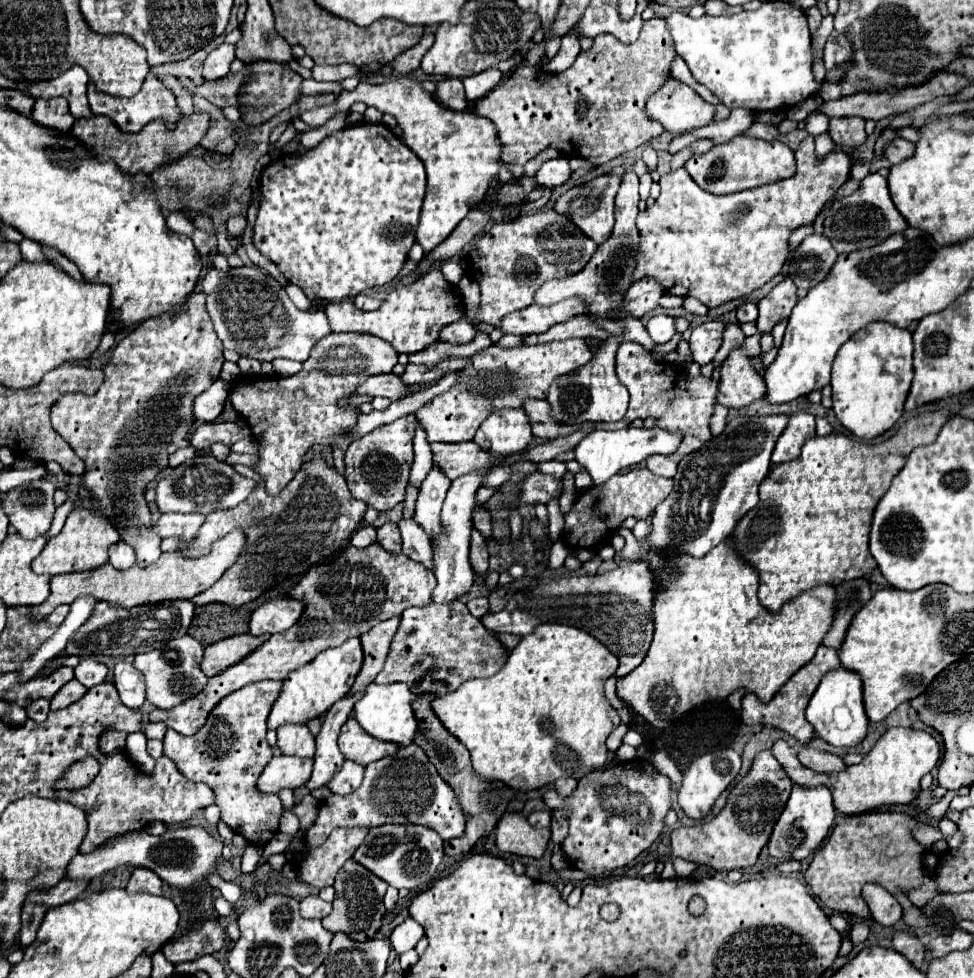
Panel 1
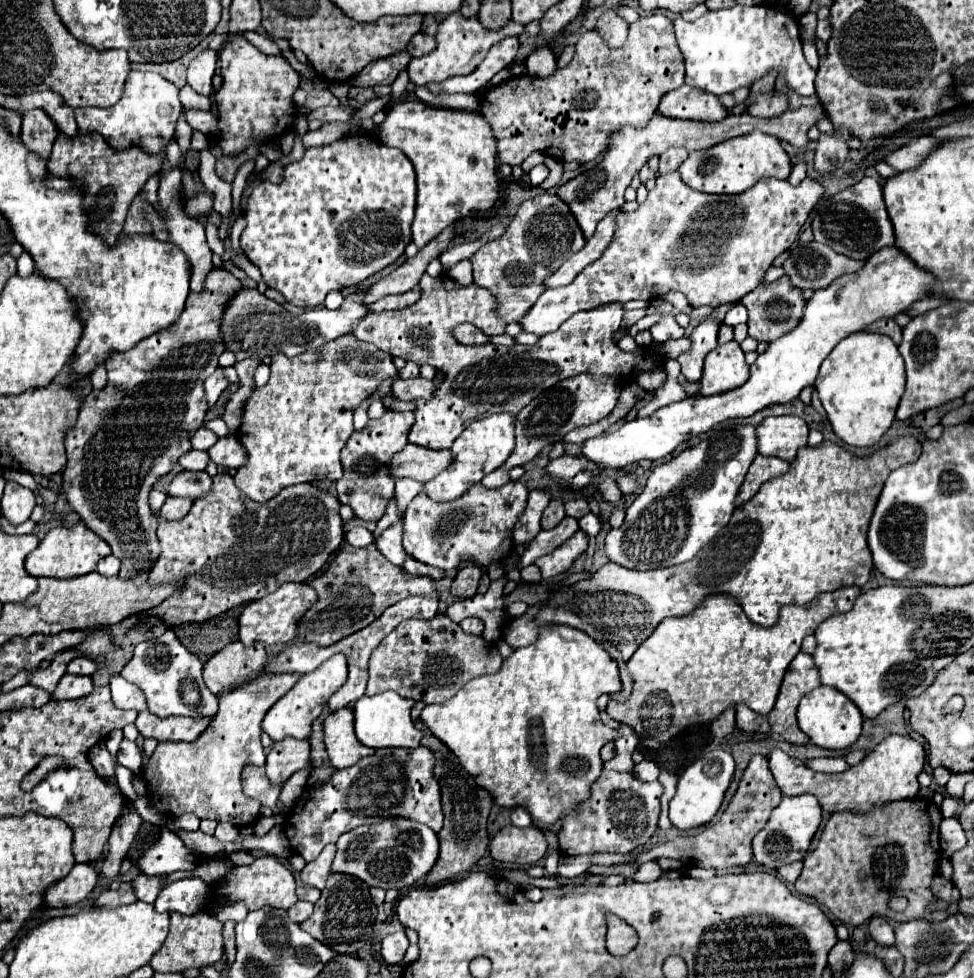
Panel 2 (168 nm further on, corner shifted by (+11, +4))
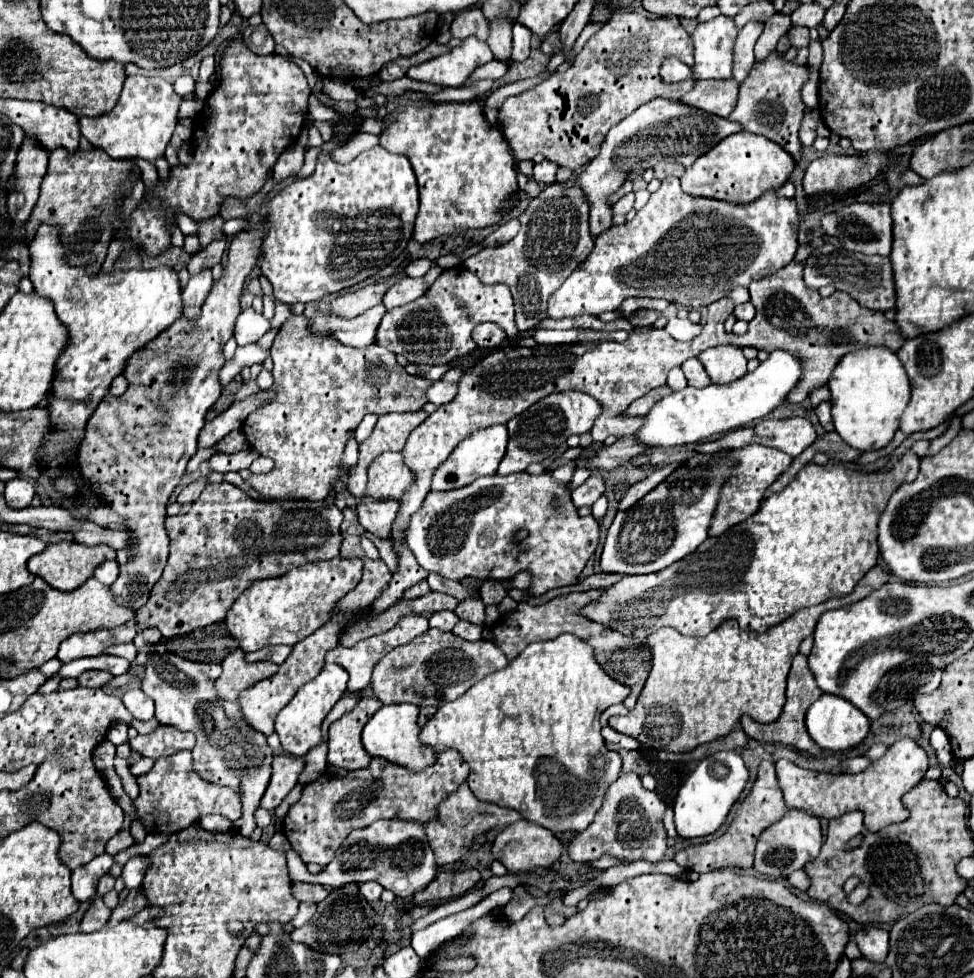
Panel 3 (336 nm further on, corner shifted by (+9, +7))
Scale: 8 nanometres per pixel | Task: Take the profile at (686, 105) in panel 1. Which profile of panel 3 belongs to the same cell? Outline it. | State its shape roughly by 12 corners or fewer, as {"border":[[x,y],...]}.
{"border":[[697,82],[681,98],[689,106],[727,118],[739,82]]}

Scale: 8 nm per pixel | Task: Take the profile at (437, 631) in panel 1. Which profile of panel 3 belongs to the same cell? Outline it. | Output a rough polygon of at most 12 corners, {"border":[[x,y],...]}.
{"border":[[431,628],[373,670],[383,704],[439,708],[507,656]]}

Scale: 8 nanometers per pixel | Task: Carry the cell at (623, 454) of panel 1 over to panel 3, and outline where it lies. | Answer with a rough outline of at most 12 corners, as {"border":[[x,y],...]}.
{"border":[[775,350],[731,384],[687,386],[645,416],[649,448],[695,444],[765,418],[801,376]]}

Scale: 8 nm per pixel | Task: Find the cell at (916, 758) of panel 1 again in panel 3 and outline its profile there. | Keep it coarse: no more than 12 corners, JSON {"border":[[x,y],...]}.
{"border":[[911,738],[859,774],[777,760],[787,808],[817,818],[859,810],[877,832],[909,818],[903,794],[927,754]]}

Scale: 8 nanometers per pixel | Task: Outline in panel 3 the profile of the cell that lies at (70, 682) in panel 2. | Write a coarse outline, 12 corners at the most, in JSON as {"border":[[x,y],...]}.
{"border":[[97,670],[83,672],[79,686],[101,688],[113,676]]}

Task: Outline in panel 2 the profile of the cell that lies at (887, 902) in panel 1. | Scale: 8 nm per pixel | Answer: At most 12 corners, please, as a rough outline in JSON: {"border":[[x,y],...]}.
{"border":[[871,917],[869,937],[893,945],[895,935],[883,917]]}

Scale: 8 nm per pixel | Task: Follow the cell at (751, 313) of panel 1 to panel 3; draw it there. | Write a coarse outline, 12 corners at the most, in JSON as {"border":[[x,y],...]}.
{"border":[[751,302],[735,308],[735,318],[751,322],[755,306]]}

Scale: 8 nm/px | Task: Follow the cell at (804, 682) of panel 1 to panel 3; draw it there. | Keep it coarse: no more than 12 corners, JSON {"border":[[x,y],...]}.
{"border":[[797,654],[787,678],[787,702],[773,724],[741,718],[757,742],[779,742],[817,756],[805,712],[823,692]]}

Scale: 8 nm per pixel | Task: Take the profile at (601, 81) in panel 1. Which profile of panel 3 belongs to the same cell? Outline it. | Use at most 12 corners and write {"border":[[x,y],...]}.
{"border":[[617,12],[567,72],[503,102],[515,160],[571,170],[693,62],[677,16]]}

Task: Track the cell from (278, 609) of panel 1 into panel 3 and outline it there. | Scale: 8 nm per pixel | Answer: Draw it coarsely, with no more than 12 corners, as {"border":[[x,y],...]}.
{"border":[[337,556],[253,582],[227,610],[241,650],[295,646],[359,584]]}

